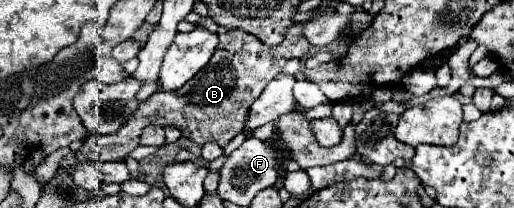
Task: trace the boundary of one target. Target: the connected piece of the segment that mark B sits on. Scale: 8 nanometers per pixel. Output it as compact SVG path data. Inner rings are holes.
M299 22L287 30L287 36L277 50L285 58L275 58L269 46L263 46L255 36L243 30L229 30L221 34L215 56L211 56L207 68L203 68L203 72L199 72L195 80L189 80L183 88L175 92L155 92L147 102L143 102L135 110L131 120L119 132L109 134L109 136L87 136L83 146L75 152L73 164L61 166L59 170L73 174L77 164L81 164L85 158L93 162L123 160L137 146L141 130L149 124L175 126L177 130L181 130L185 138L189 138L191 142L199 146L207 142L217 142L219 146L225 146L235 134L243 130L243 122L247 118L249 106L259 98L265 84L271 82L279 74L287 58L301 58L303 52L309 52L311 44L303 36L303 26L305 22Z

